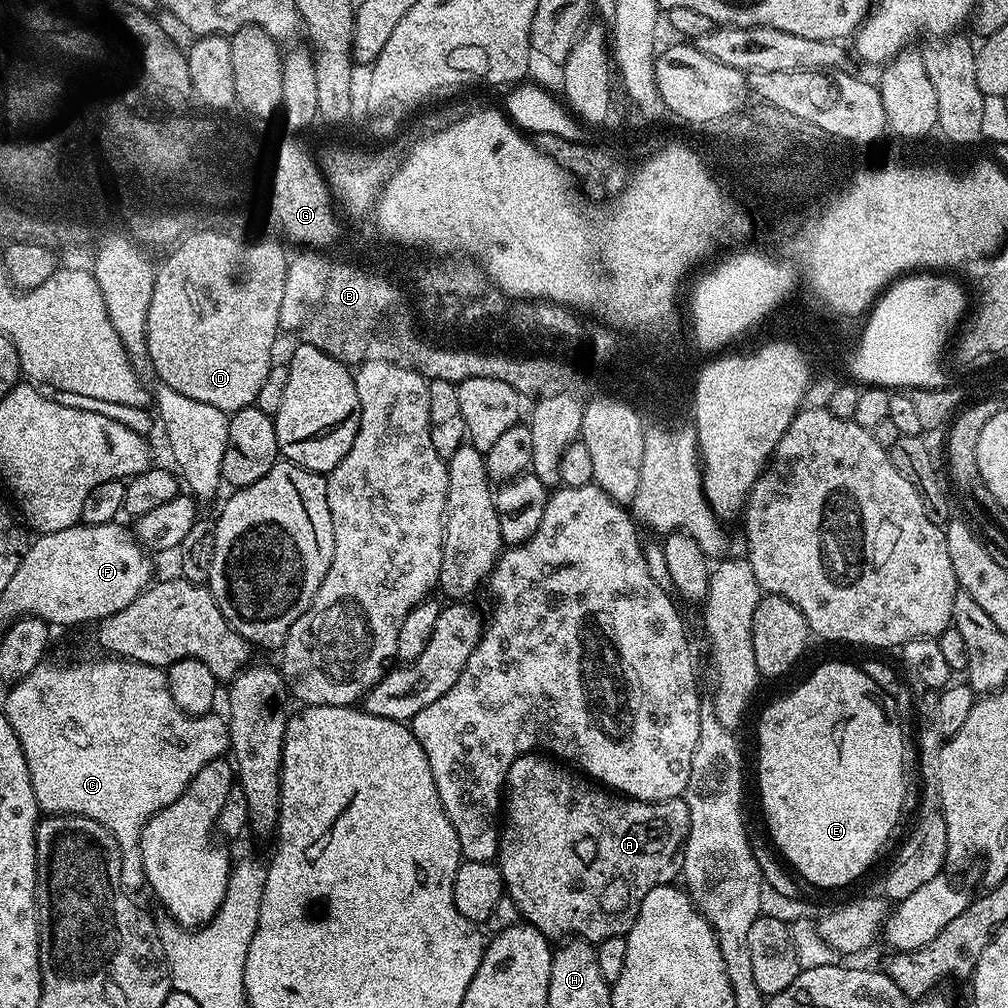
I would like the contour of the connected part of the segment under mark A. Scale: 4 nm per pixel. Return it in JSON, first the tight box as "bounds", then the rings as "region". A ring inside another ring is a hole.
{"bounds":[495,754,688,946],"region":[[[548,754],[519,756],[510,766],[508,776],[504,780],[504,788],[506,789],[506,800],[508,796],[508,805],[504,808],[504,820],[502,819],[500,830],[500,851],[496,853],[495,863],[504,879],[506,894],[517,904],[519,915],[527,923],[534,925],[543,936],[547,936],[549,941],[556,942],[561,938],[571,937],[575,933],[579,939],[589,940],[595,946],[606,938],[627,937],[628,931],[634,926],[640,913],[642,898],[646,898],[646,894],[650,894],[650,890],[654,890],[658,886],[672,884],[675,876],[677,879],[678,857],[681,855],[684,841],[688,838],[688,807],[683,798],[653,802],[651,800],[633,800],[623,794],[613,794],[611,791],[597,786],[591,779],[585,778],[579,771],[557,762]]]}

